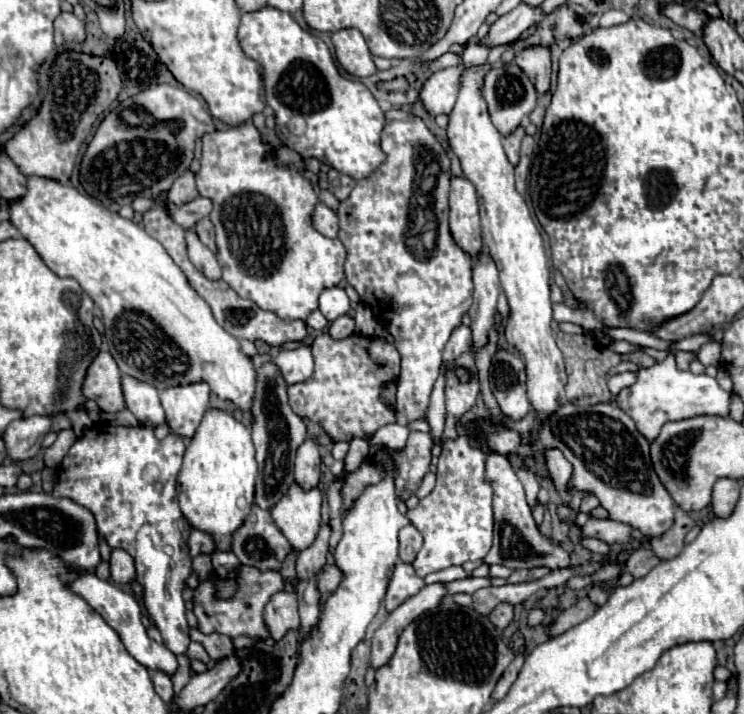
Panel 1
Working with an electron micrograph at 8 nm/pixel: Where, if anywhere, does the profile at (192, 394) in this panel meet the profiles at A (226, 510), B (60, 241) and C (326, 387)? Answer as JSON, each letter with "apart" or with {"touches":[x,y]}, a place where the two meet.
{"A":{"touches":[198,426]},"B":{"touches":[189,384]},"C":"apart"}

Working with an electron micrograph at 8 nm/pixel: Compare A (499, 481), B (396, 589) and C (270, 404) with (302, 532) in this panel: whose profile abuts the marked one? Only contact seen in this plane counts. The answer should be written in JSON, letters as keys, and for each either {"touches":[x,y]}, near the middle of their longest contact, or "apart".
{"A":"apart","B":"apart","C":{"touches":[281,497]}}

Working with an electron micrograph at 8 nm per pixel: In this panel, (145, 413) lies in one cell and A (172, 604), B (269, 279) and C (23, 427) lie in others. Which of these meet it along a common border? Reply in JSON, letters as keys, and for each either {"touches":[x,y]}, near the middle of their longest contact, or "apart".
{"A":{"touches":[146,426]},"B":"apart","C":"apart"}

